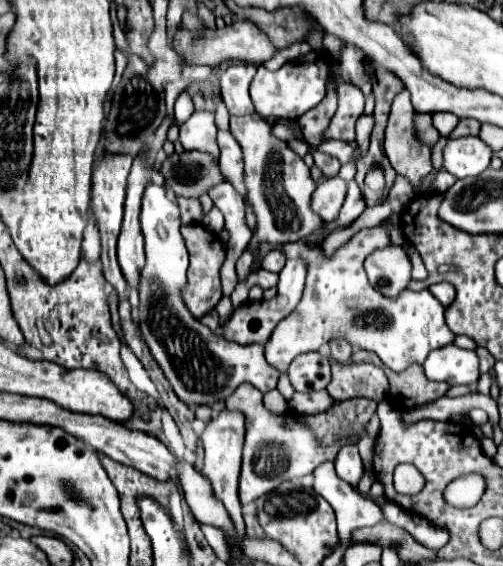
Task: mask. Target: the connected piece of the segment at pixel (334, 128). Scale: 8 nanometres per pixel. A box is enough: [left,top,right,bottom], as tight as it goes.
[326,83,364,141]

